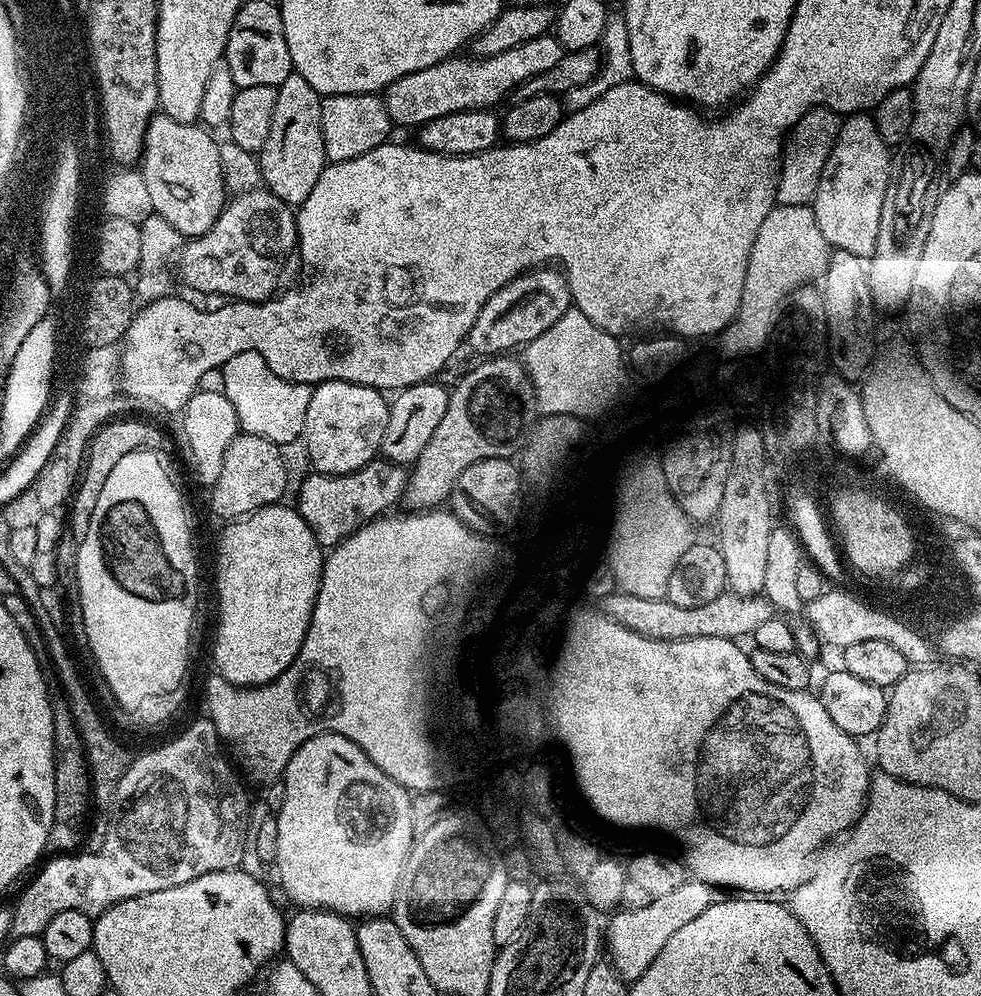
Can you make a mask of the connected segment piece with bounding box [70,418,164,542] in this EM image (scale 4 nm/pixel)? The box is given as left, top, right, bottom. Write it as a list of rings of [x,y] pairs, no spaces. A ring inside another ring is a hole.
[[[112,418],[96,430],[88,443],[82,475],[75,485],[74,495],[70,500],[73,541],[80,541],[86,534],[86,526],[90,526],[90,514],[94,514],[98,494],[102,494],[102,486],[106,486],[106,478],[110,478],[110,470],[114,470],[117,462],[126,454],[151,449],[156,446],[152,444],[160,444],[163,440],[163,434],[154,425],[147,424],[144,420],[114,420]]]

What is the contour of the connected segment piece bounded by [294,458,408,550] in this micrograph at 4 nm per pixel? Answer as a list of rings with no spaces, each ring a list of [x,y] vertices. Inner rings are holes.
[[[375,458],[368,464],[348,474],[328,476],[325,472],[313,471],[300,484],[300,493],[296,496],[294,507],[300,516],[310,526],[317,544],[331,550],[344,540],[351,532],[355,532],[361,524],[387,513],[392,503],[399,501],[403,495],[404,485],[408,483],[408,473],[401,465],[392,463],[391,460]]]

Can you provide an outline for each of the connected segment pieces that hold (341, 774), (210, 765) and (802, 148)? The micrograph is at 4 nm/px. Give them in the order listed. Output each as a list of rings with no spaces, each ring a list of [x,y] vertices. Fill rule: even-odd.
[[[324,732],[306,741],[284,767],[286,798],[275,813],[278,826],[276,876],[297,909],[324,909],[347,918],[383,916],[396,901],[402,866],[414,839],[410,826],[412,796],[394,778],[382,774],[350,738]]]
[[[201,718],[196,720],[181,736],[176,736],[173,740],[168,740],[165,744],[160,744],[157,748],[152,748],[149,752],[144,752],[140,757],[133,759],[128,765],[126,774],[122,774],[118,796],[119,799],[128,800],[115,813],[110,816],[108,831],[103,833],[102,840],[104,845],[97,852],[84,852],[79,854],[56,854],[51,857],[52,861],[33,878],[28,884],[28,889],[20,896],[20,901],[12,908],[12,931],[13,937],[18,936],[38,936],[43,937],[46,926],[50,926],[50,918],[54,914],[62,914],[62,910],[78,910],[82,914],[90,917],[101,916],[110,906],[122,902],[126,898],[138,898],[142,894],[150,894],[158,890],[170,890],[170,886],[182,886],[194,878],[198,878],[207,872],[217,872],[227,868],[239,868],[243,865],[244,854],[246,851],[246,832],[244,836],[244,811],[248,808],[248,796],[244,793],[244,788],[240,785],[241,777],[237,769],[230,763],[222,741],[216,732],[211,720]]]
[[[813,106],[800,121],[792,126],[782,153],[780,177],[776,180],[775,199],[777,201],[784,204],[811,205],[822,179],[826,158],[830,158],[830,150],[840,133],[841,123],[841,117],[832,109]]]

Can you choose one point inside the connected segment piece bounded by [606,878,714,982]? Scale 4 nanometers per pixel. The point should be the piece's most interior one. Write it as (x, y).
(635, 938)

